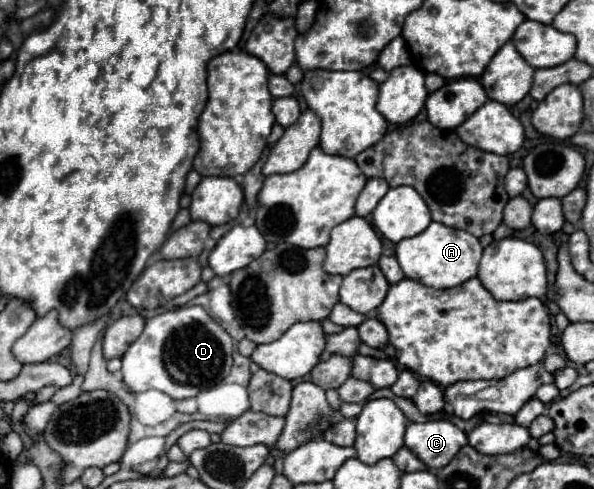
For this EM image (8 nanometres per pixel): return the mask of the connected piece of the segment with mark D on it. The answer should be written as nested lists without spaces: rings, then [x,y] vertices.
[[[182,306],[176,310],[168,310],[164,314],[156,314],[154,318],[146,320],[140,338],[122,356],[122,378],[132,392],[146,392],[150,388],[156,388],[174,400],[194,398],[200,392],[220,384],[230,374],[232,346],[234,342],[230,334],[216,320],[212,320],[202,306]]]

